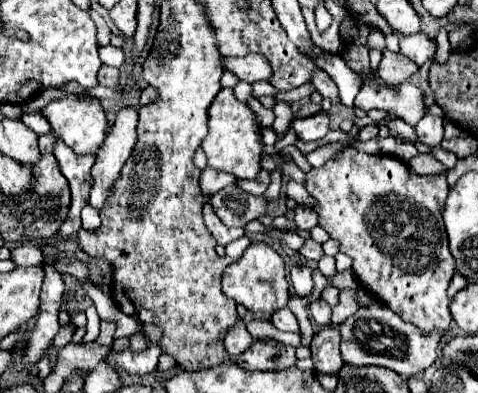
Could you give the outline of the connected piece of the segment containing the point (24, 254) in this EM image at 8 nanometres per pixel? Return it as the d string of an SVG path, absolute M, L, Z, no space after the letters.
M22 243L12 249L10 259L16 265L40 265L42 263L42 251L36 243Z

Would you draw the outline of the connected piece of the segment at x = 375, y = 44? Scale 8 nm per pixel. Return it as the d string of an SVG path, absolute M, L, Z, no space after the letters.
M372 29L370 35L368 35L368 41L366 41L366 47L368 47L368 49L384 51L384 49L386 49L386 43L384 43L384 35L382 35L382 31Z

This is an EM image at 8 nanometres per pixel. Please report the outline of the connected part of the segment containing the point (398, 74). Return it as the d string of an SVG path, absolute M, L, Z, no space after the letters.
M384 51L382 63L378 67L378 75L392 85L400 85L400 83L406 83L410 79L410 75L414 75L418 69L420 67L414 61L410 61L408 57L404 57L402 53Z

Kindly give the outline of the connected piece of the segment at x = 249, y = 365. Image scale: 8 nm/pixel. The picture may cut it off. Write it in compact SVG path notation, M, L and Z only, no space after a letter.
M258 339L238 355L236 363L248 371L278 371L292 367L296 363L296 355L294 347L286 347L274 339Z

